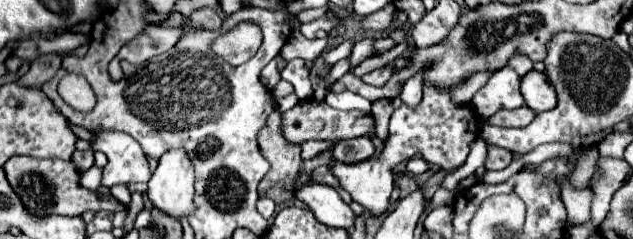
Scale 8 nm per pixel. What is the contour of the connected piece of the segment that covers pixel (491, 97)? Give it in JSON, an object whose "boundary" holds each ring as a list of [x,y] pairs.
{"boundary":[[[509,67],[495,71],[493,77],[475,93],[471,101],[475,113],[485,121],[487,117],[491,117],[491,113],[499,109],[521,107],[525,101],[519,93],[519,81],[519,75]]]}

